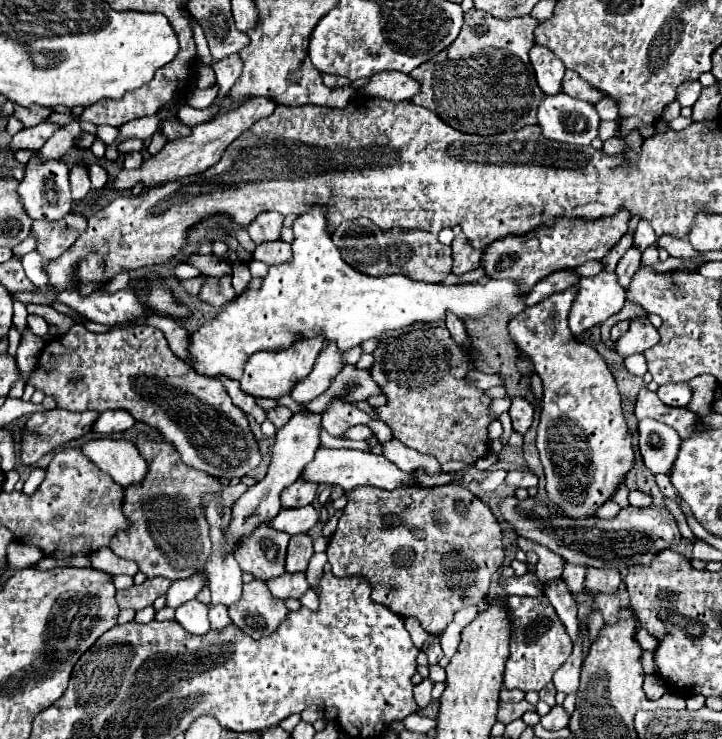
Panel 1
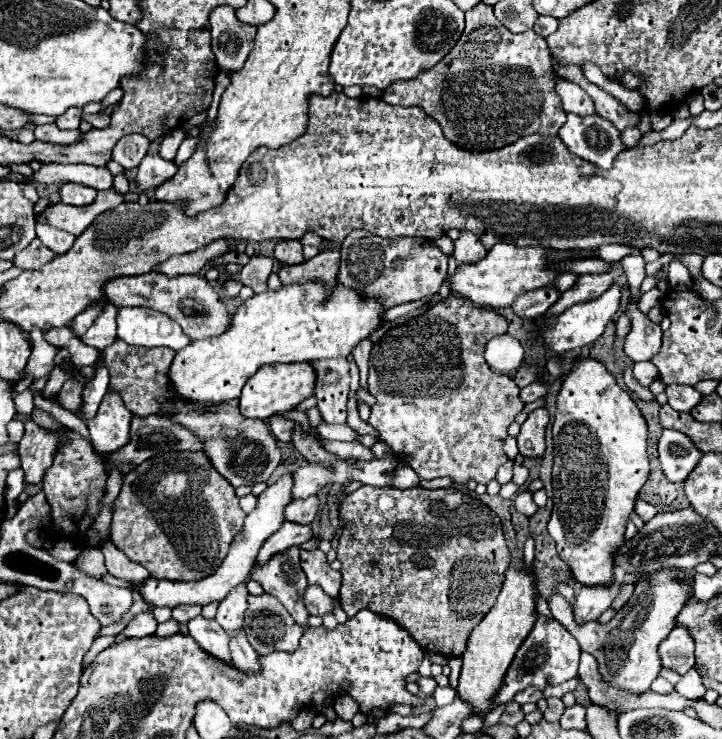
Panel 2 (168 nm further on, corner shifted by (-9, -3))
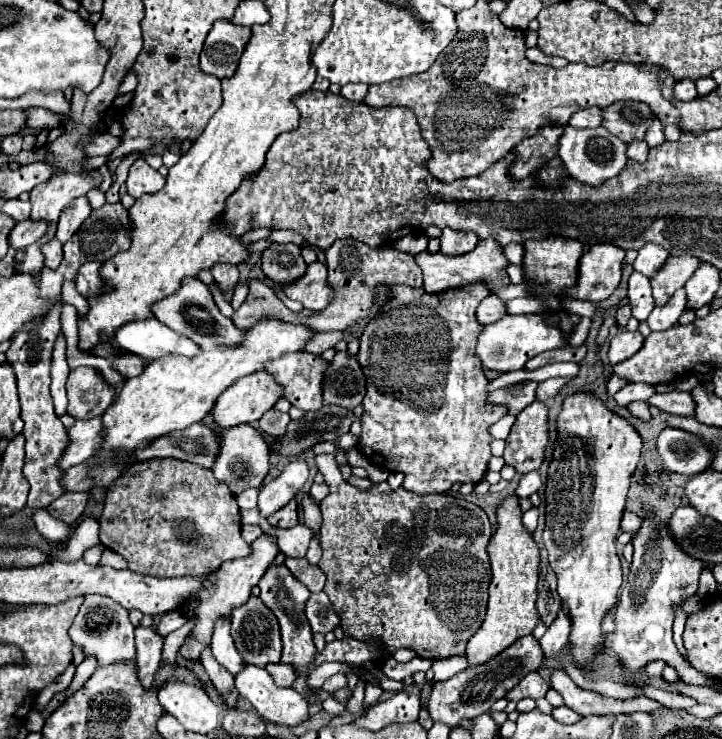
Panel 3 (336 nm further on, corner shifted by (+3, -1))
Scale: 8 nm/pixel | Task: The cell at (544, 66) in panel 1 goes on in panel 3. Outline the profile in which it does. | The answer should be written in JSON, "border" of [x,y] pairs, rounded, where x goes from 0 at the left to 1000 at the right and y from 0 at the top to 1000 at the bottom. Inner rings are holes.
{"border":[[[803,146],[801,152],[792,154],[789,171],[798,173],[820,173],[820,171],[831,171],[831,146]]]}

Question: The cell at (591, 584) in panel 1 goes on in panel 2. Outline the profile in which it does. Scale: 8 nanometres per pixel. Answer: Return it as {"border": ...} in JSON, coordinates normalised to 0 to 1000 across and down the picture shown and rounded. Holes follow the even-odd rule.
{"border":[[[850,788],[848,793],[806,793],[803,804],[795,815],[795,834],[803,839],[803,844],[812,844],[814,839],[828,839],[828,834],[845,823],[850,809],[856,806],[859,790]]]}

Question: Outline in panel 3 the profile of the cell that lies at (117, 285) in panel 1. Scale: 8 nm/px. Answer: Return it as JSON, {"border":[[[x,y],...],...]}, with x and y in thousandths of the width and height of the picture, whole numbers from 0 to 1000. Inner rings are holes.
{"border":[[[83,449],[83,455],[75,463],[72,474],[72,539],[75,539],[75,555],[80,563],[91,558],[91,512],[94,512],[94,493],[91,493],[91,457]]]}

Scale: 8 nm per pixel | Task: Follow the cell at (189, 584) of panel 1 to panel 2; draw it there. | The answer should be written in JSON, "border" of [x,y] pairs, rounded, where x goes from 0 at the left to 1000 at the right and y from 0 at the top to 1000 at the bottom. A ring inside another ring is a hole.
{"border":[[[247,820],[238,825],[238,836],[247,844],[260,844],[260,839],[277,834],[277,825],[280,825],[280,820]]]}

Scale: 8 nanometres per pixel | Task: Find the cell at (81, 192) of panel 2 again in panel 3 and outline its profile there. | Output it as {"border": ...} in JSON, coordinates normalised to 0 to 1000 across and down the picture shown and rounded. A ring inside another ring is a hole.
{"border":[[[111,265],[111,268],[102,268],[83,290],[80,295],[80,311],[78,311],[78,322],[83,327],[91,327],[108,309],[111,303],[122,295],[125,290],[125,273],[119,265]]]}

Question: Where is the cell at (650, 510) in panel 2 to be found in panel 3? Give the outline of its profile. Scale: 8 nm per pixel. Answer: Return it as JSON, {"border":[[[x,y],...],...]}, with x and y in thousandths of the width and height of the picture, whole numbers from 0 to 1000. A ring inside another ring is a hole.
{"border":[[[864,690],[864,701],[861,701],[861,717],[867,720],[884,720],[889,712],[889,701],[873,690]]]}

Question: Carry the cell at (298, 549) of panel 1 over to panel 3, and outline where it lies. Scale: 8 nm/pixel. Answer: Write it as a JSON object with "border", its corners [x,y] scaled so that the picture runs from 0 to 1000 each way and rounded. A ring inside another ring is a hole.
{"border":[[[396,752],[393,763],[402,769],[402,774],[429,798],[429,801],[443,801],[452,788],[452,777],[440,769],[432,766],[424,755],[402,755]]]}

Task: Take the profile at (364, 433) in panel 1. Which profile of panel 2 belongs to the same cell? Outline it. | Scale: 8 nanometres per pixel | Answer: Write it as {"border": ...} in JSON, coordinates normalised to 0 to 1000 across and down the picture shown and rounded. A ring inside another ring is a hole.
{"border":[[[443,571],[443,576],[438,582],[452,595],[479,595],[479,598],[485,598],[485,595],[493,595],[496,593],[496,587],[485,576],[479,576],[479,574]]]}

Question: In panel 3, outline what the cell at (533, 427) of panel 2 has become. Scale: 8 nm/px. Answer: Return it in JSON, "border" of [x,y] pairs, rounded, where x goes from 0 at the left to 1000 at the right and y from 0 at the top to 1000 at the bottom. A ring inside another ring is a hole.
{"border":[[[737,544],[715,563],[706,590],[701,593],[698,622],[701,622],[701,628],[712,631],[715,639],[720,639],[720,641],[745,636],[745,631],[751,628],[751,620],[753,620],[756,601],[759,601],[759,552],[753,544]]]}

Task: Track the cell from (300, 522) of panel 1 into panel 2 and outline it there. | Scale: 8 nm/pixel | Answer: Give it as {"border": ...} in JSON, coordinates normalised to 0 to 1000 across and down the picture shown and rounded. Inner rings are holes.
{"border":[[[393,706],[393,709],[388,712],[388,717],[380,720],[380,723],[368,731],[368,736],[360,742],[352,766],[360,766],[360,763],[371,760],[380,750],[393,747],[393,744],[399,744],[402,739],[421,736],[421,733],[429,731],[429,728],[432,728],[432,714],[429,714],[429,712],[416,712],[416,709]]]}

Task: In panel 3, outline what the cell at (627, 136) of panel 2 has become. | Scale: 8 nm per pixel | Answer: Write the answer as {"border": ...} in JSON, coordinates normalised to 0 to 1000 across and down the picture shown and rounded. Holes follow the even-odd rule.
{"border":[[[875,189],[870,192],[870,214],[881,217],[881,219],[895,219],[898,214],[898,195],[892,189]]]}

